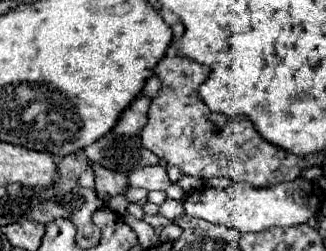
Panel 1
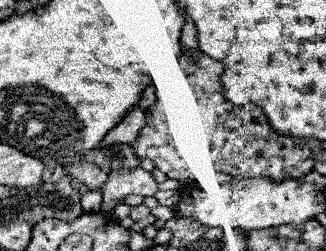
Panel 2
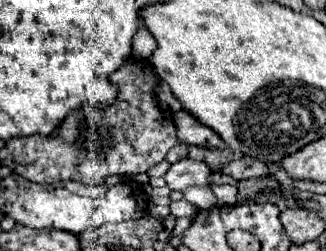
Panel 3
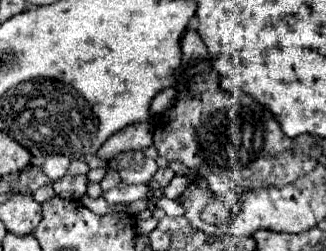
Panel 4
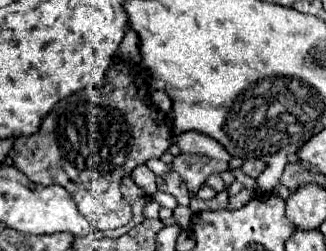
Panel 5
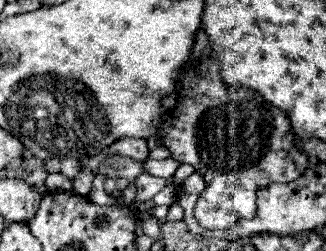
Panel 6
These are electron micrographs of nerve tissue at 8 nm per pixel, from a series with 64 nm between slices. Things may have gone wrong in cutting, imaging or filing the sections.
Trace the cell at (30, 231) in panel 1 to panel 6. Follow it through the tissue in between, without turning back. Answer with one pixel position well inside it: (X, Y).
(15, 200)

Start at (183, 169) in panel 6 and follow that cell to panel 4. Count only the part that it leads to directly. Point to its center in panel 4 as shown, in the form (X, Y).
(180, 184)

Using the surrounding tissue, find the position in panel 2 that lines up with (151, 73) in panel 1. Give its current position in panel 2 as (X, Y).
(142, 78)

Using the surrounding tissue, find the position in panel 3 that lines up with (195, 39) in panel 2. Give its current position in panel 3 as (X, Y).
(138, 44)

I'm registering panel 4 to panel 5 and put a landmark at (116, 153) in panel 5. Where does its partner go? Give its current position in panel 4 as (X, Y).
(209, 153)

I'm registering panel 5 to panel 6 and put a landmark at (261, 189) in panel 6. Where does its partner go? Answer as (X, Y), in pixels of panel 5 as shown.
(64, 189)

